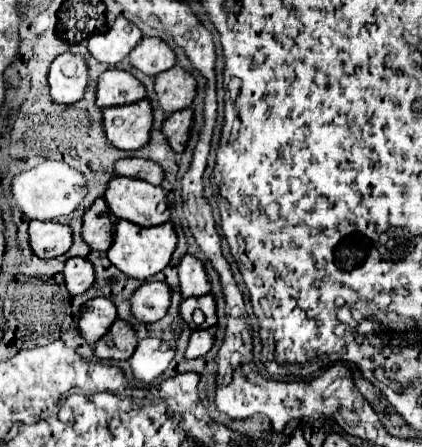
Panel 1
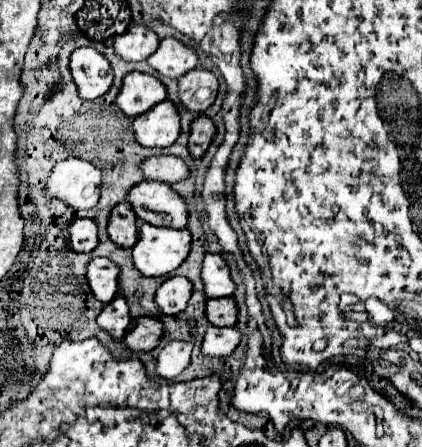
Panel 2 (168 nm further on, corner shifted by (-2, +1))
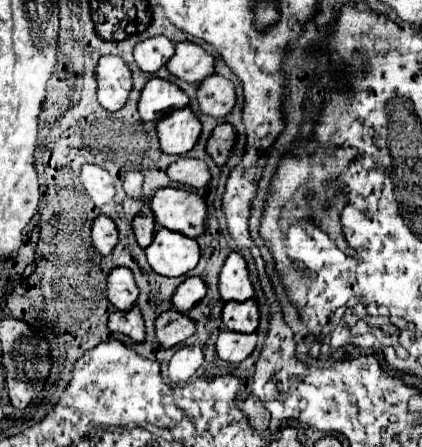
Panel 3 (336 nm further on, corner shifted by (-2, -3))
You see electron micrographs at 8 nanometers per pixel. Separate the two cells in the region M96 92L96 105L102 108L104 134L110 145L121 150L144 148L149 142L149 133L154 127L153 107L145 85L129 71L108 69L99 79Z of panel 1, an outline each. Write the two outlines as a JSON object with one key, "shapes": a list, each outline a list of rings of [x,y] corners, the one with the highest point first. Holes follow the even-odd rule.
{"shapes":[[[[108,69],[99,79],[96,92],[98,108],[124,106],[148,97],[145,85],[129,71]]],[[[151,98],[134,104],[102,109],[104,134],[110,145],[121,150],[144,148],[154,127]]]]}

